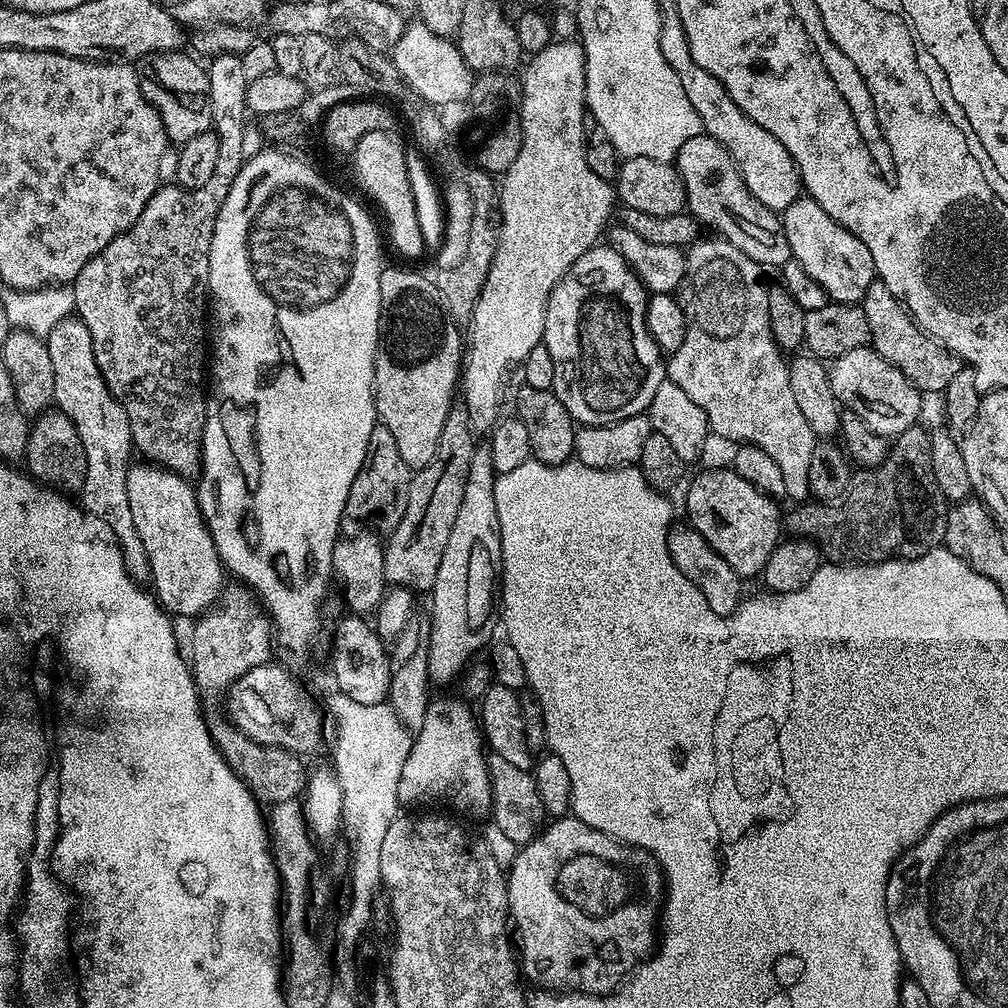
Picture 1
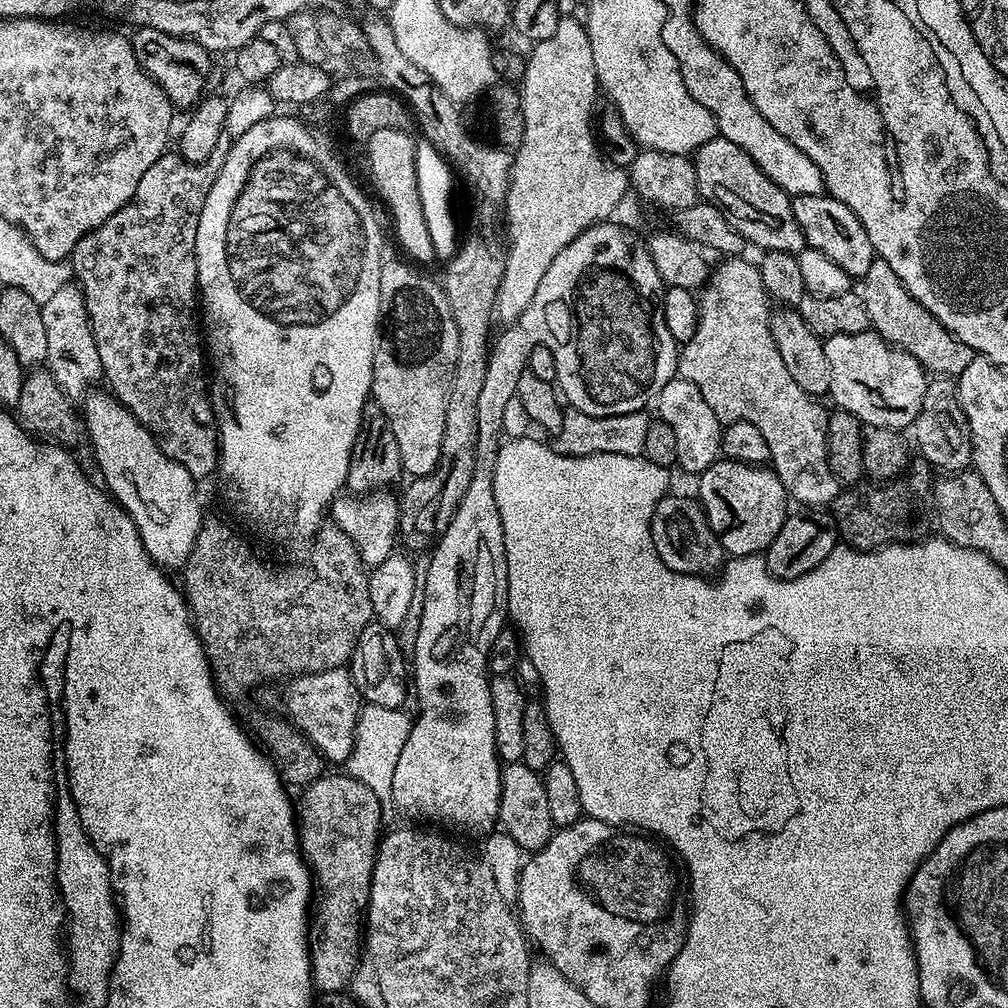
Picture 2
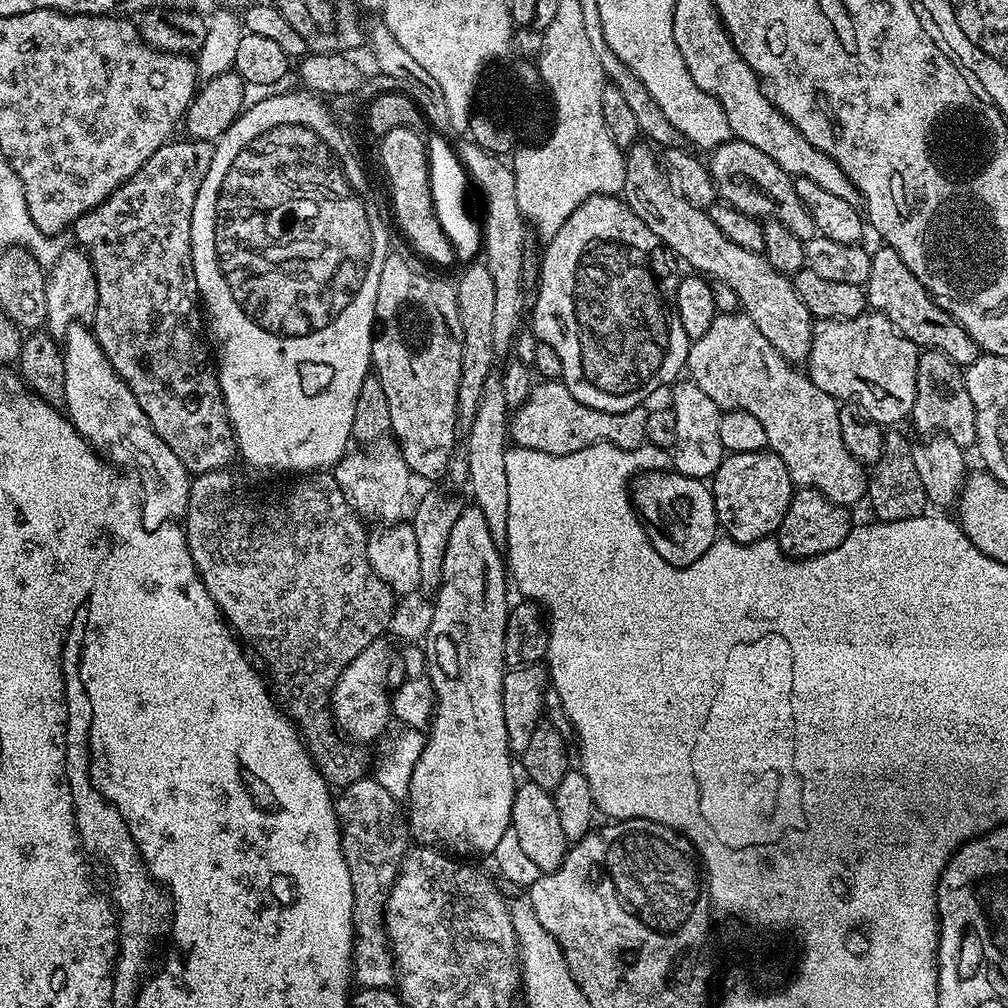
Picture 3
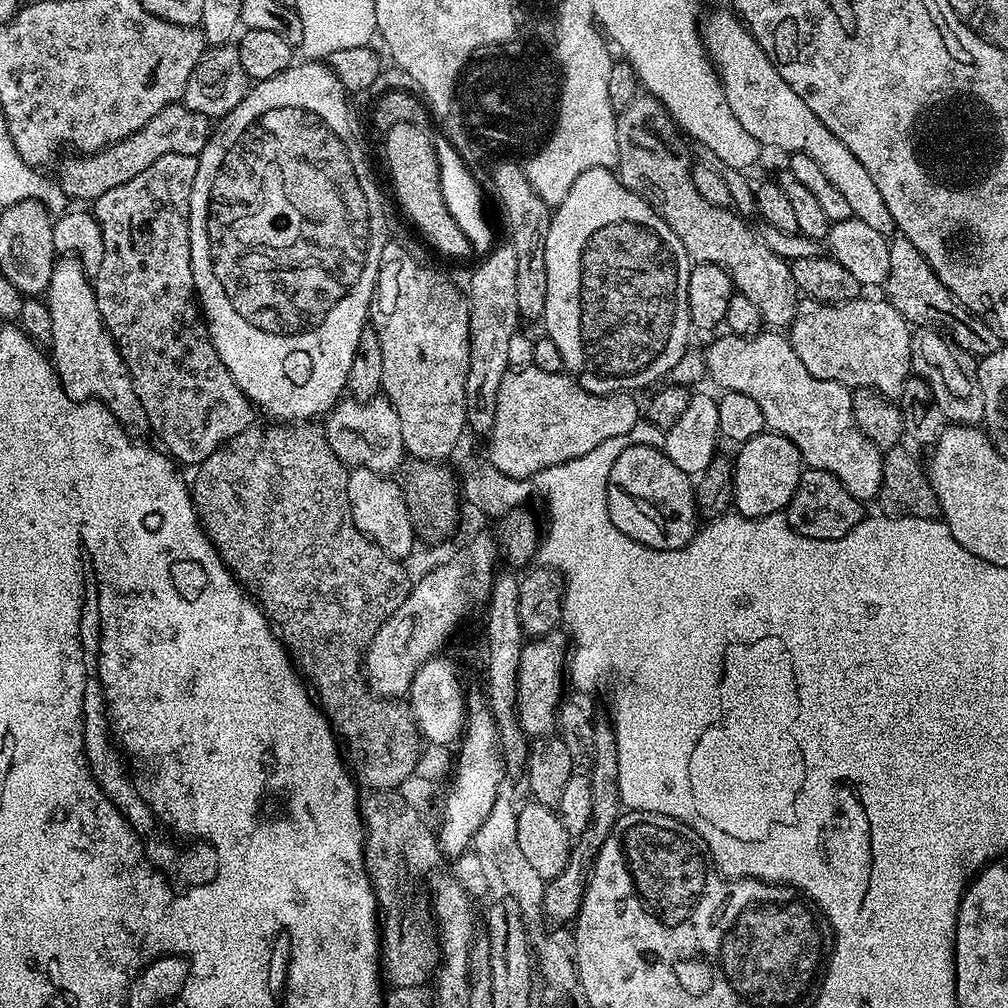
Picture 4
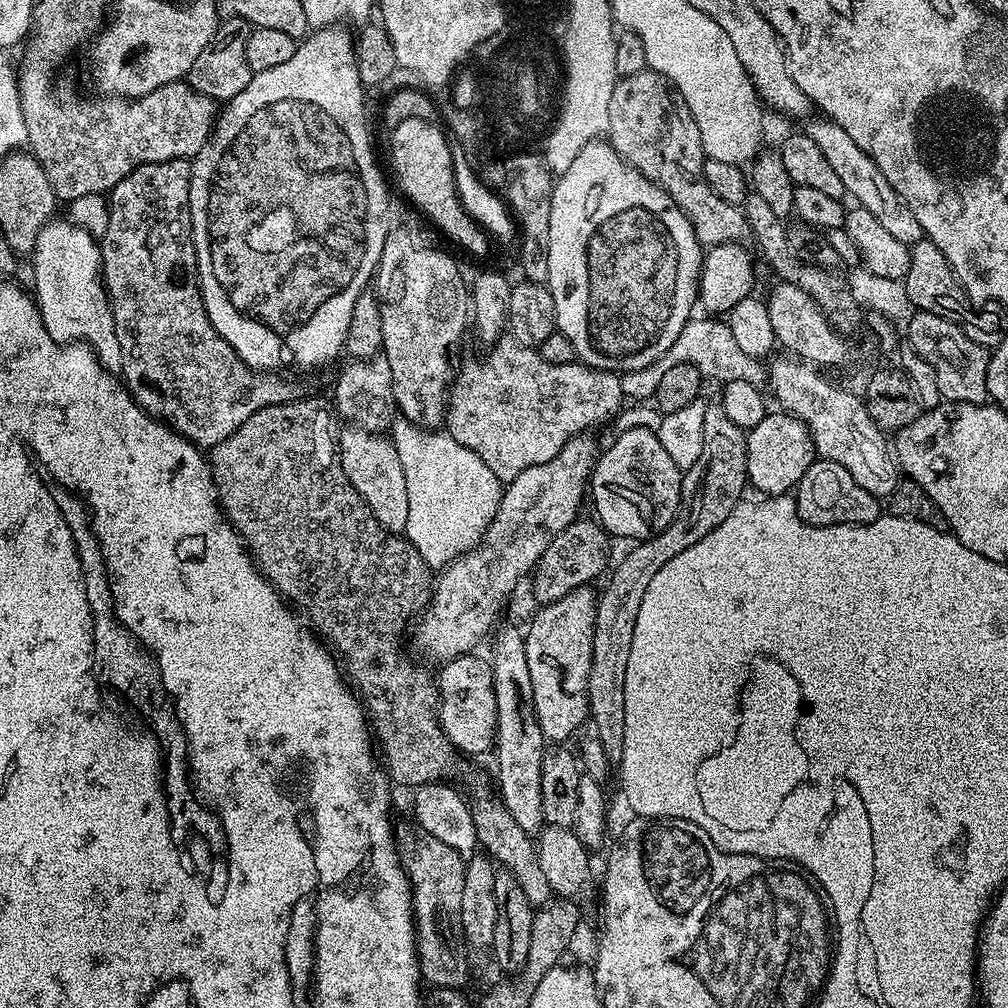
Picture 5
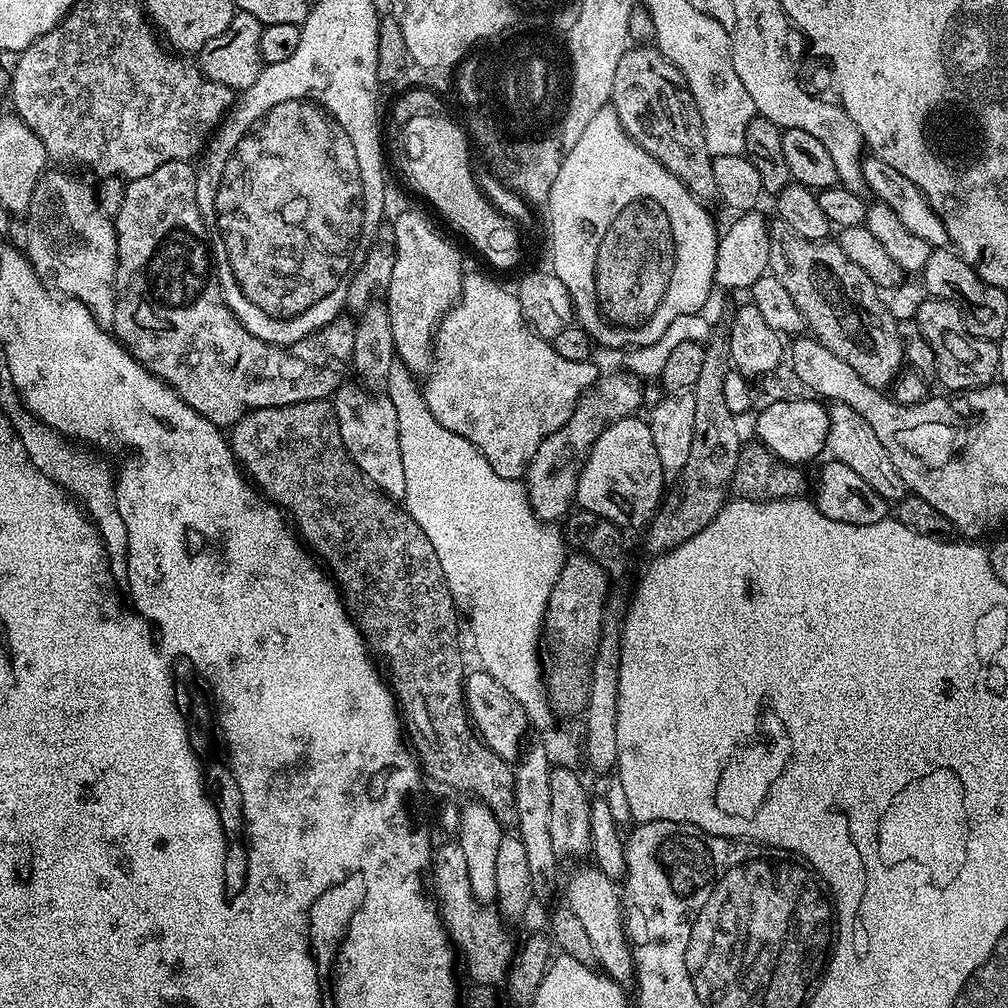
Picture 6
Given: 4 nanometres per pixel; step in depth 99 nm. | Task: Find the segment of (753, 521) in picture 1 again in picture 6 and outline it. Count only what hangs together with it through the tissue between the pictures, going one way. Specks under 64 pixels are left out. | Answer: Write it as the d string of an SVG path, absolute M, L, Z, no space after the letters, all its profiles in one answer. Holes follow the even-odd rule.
M805 398L803 400L773 400L765 403L765 408L756 416L755 439L763 444L767 452L776 457L781 464L807 465L807 460L812 460L828 446L828 431L830 430L830 418L828 408L819 399Z

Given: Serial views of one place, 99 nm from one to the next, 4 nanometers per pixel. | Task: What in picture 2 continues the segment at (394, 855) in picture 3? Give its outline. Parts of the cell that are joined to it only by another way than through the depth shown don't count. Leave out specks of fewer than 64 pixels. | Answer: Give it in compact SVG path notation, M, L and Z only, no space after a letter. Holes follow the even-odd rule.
M344 772L327 773L301 792L303 794L300 800L298 798L296 806L301 853L318 889L318 901L310 920L312 983L317 993L339 994L351 985L354 974L360 967L362 925L367 913L373 866L376 864L376 854L382 838L380 826L383 801L364 783Z

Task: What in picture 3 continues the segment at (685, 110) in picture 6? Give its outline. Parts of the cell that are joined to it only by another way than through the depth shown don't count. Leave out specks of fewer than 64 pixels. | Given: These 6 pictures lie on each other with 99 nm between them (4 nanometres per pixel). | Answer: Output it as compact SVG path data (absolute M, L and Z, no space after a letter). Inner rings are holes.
M637 142L627 149L626 182L622 199L654 234L658 234L661 242L677 261L689 264L691 271L711 278L715 283L730 286L740 300L740 308L745 316L758 326L759 332L782 354L789 364L800 366L805 363L812 349L812 329L814 317L812 311L798 298L798 290L791 279L783 272L774 270L764 255L746 250L738 246L738 242L730 242L718 226L708 217L707 211L682 198L672 187L668 173L664 171L661 161L651 152L647 143Z

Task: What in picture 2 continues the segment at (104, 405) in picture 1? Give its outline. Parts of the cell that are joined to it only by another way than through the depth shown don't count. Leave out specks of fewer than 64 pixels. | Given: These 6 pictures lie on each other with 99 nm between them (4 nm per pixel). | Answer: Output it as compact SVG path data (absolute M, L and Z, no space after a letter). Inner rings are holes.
M73 282L62 286L62 290L58 290L58 294L54 294L49 298L40 310L42 323L46 326L46 368L51 372L57 382L57 385L71 398L80 398L85 395L93 387L92 384L97 379L103 377L102 362L98 358L98 346L94 342L94 334L92 327L88 325L88 311L86 310L86 298L82 294L80 285Z

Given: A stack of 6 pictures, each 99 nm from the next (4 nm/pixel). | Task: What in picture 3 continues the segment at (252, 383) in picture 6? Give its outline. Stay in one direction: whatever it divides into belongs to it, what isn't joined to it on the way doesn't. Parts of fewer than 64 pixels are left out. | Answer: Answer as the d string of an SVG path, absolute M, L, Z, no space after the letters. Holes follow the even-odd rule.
M173 139L158 150L154 150L154 154L150 154L150 158L144 163L142 170L138 170L138 174L131 176L121 188L114 190L114 194L110 194L110 198L106 198L96 208L92 208L76 219L74 231L76 231L77 240L75 243L88 253L88 260L92 263L92 269L96 275L96 285L98 286L98 302L94 317L96 341L102 346L106 358L110 358L110 366L114 366L114 370L126 382L126 386L130 386L134 398L138 398L138 406L142 406L146 418L150 418L150 426L154 426L158 438L162 438L162 442L166 442L166 446L170 446L170 450L174 450L174 454L178 454L178 462L182 462L182 466L186 466L186 470L190 474L199 474L231 465L232 456L234 460L237 450L236 435L232 432L232 423L228 421L228 408L222 398L220 377L210 359L209 345L207 348L203 338L200 337L200 328L202 332L202 312L198 307L200 291L196 285L194 262L192 261L194 202L198 198L202 178L206 178L206 170L210 170L210 162L214 158L216 146L211 140L183 139Z

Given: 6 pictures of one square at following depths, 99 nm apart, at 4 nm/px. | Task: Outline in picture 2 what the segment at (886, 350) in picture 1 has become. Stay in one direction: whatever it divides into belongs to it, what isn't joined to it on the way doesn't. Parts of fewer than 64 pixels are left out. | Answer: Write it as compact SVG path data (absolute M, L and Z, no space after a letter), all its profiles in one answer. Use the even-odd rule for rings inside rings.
M877 258L872 261L861 284L864 285L859 285L858 291L866 306L871 331L878 333L892 347L912 355L925 373L940 378L958 378L962 370L970 366L974 359L972 348L966 346L966 342L954 338L946 326L942 326L942 322L938 322L938 318L934 318L934 314L922 306L922 302L915 300L906 286L902 286L898 274L894 274L894 270L890 270L884 260Z

